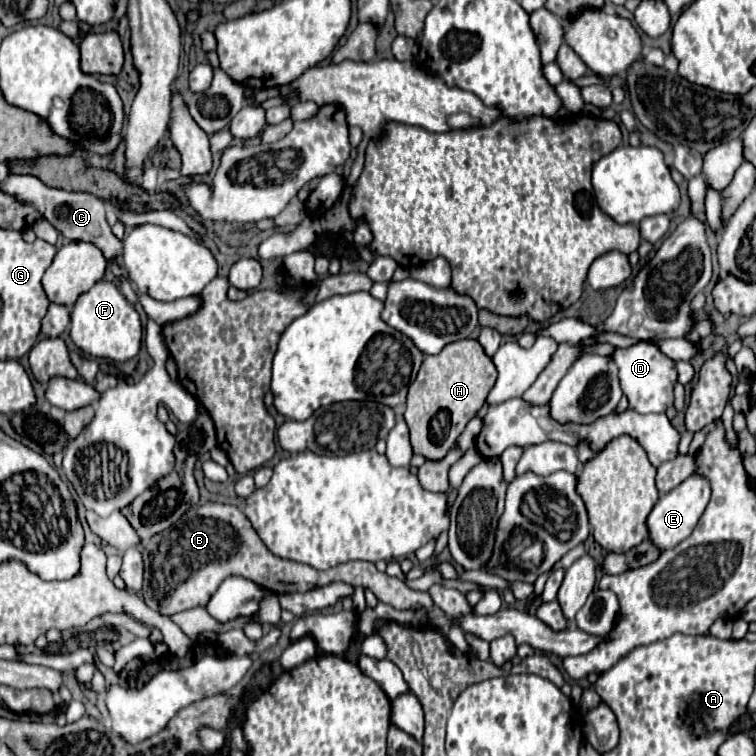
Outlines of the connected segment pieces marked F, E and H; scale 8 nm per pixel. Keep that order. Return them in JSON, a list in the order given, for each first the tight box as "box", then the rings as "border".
[{"box":[71,282,143,362],"border":[[[97,282],[89,292],[81,294],[71,312],[71,338],[83,352],[95,358],[111,358],[117,362],[131,360],[141,348],[143,326],[133,304],[123,296],[117,284]]]},{"box":[647,474,711,550],"border":[[[701,474],[689,476],[683,484],[679,484],[669,494],[665,494],[665,496],[661,496],[657,500],[655,508],[651,510],[651,514],[647,518],[649,540],[655,546],[659,546],[661,550],[669,550],[669,548],[677,546],[681,540],[685,540],[695,530],[695,524],[699,522],[699,516],[703,516],[709,500],[711,500],[711,484],[709,484],[709,480],[705,476],[701,476]]]},{"box":[403,340,495,460],"border":[[[457,340],[447,344],[437,356],[427,356],[415,382],[409,386],[407,410],[403,414],[411,432],[413,452],[427,460],[443,460],[455,448],[467,422],[485,404],[495,378],[495,366],[477,340]]]}]

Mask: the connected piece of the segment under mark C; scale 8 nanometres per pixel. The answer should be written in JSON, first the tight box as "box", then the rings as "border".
{"box":[1,174,121,260],"border":[[[11,174],[5,180],[5,184],[1,186],[1,190],[19,198],[19,200],[31,202],[69,240],[93,242],[95,246],[99,246],[103,250],[107,260],[111,260],[113,256],[121,258],[121,240],[111,232],[111,226],[105,220],[105,204],[97,196],[91,196],[87,192],[67,192],[67,190],[51,188],[35,176],[21,176],[21,174],[19,176]]]}

